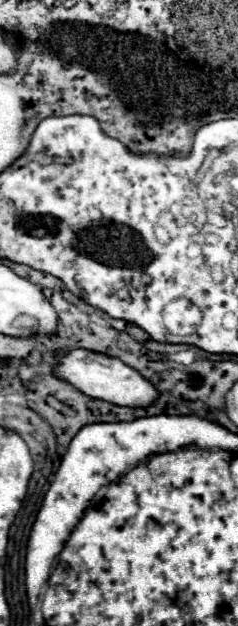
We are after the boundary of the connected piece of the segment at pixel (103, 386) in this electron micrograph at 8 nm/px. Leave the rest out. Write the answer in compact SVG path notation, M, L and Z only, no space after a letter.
M75 349L63 357L59 357L59 367L55 373L77 387L81 393L93 399L101 399L119 407L149 407L159 399L159 391L151 381L147 381L139 371L131 369L123 361L115 357L107 357L103 353L93 353L87 349Z

